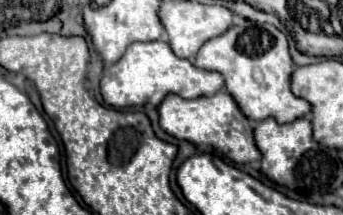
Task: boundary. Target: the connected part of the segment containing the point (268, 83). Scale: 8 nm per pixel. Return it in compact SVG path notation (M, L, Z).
M241 19L223 35L217 35L203 43L199 53L195 55L193 65L221 73L227 93L251 121L275 117L277 123L291 123L303 115L309 115L309 103L295 97L289 89L293 61L289 55L287 37L273 25Z

